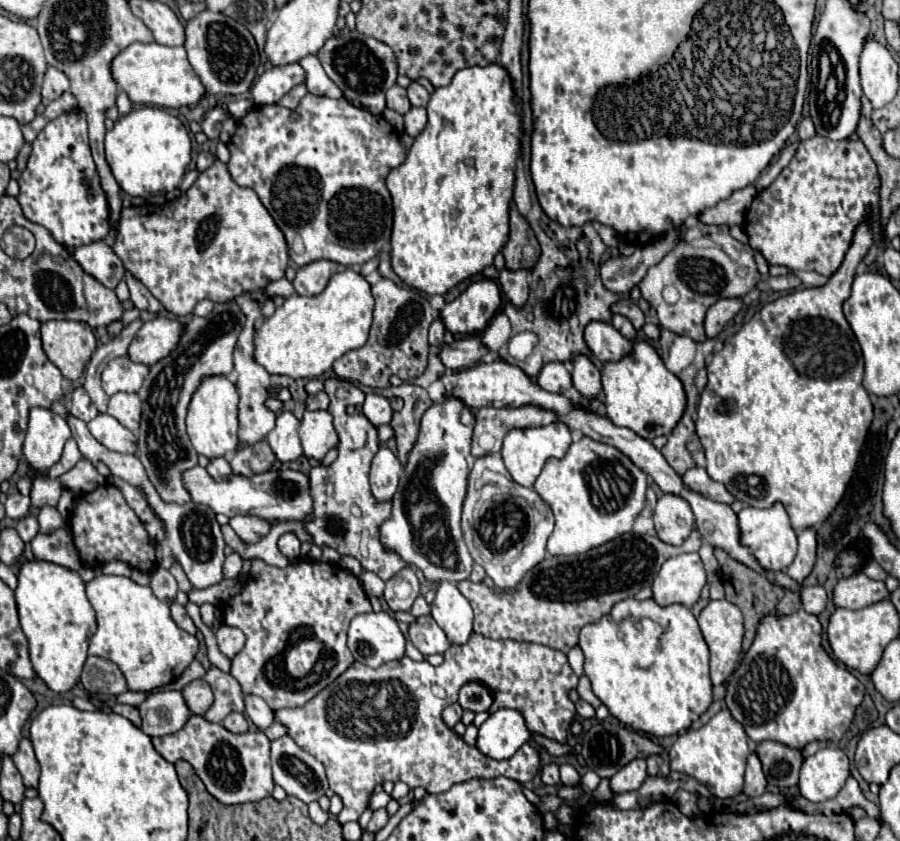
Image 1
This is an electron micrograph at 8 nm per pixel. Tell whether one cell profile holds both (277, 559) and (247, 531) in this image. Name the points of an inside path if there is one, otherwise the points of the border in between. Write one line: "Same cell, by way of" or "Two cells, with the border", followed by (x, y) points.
Two cells, with the border (229, 523), (230, 527), (236, 532), (236, 535), (244, 543), (257, 543), (262, 537), (268, 535), (271, 526)

